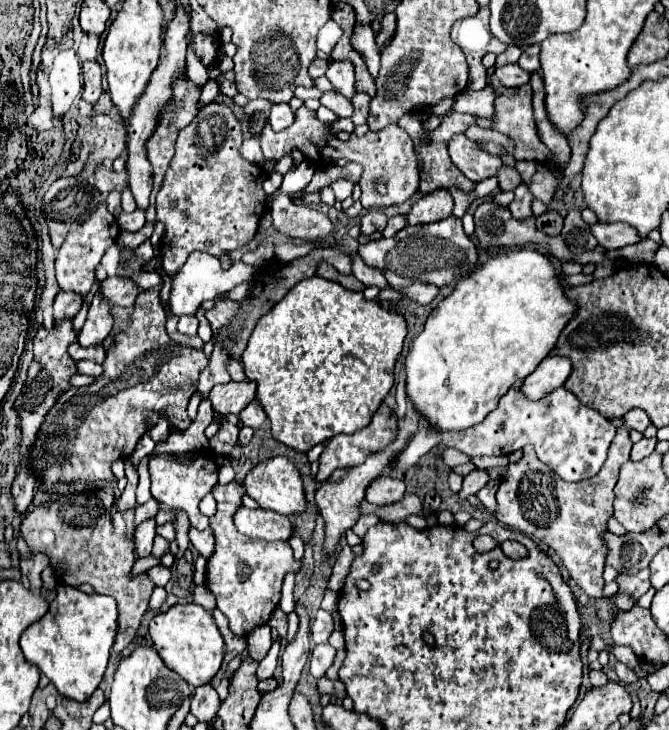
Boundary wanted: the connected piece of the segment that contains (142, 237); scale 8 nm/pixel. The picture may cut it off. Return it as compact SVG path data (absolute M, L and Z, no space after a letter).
M146 223L140 231L122 231L120 233L120 243L122 245L126 245L126 247L130 247L130 249L136 249L138 245L142 245L146 239L150 239L150 235L152 235L152 231L154 231L154 223Z

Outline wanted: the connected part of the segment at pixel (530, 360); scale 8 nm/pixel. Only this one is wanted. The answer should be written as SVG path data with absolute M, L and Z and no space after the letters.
M530 247L498 251L456 283L454 291L436 305L422 333L412 341L412 349L406 357L406 391L412 405L438 429L462 431L478 425L498 405L500 397L506 395L510 387L520 387L522 381L520 389L528 399L542 399L562 387L572 373L572 361L548 353L556 347L560 331L576 313L576 301L566 297L562 275L558 275L544 253Z

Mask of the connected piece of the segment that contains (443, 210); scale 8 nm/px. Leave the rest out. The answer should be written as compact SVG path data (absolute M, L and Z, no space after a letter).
M438 189L434 193L422 195L410 215L408 215L408 225L424 225L424 223L434 223L442 221L452 213L452 195L446 189Z

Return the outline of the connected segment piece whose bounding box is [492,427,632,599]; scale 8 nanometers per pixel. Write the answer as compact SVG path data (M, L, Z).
M618 427L608 451L608 459L602 465L600 473L580 483L566 483L544 463L540 463L536 459L534 447L528 445L522 449L524 457L518 463L508 465L508 473L504 475L496 491L496 511L492 515L502 525L514 531L518 529L538 545L550 547L554 553L558 553L572 579L584 589L586 595L594 599L604 599L602 589L606 583L602 579L602 571L608 547L602 539L602 533L606 531L606 523L612 517L612 489L618 481L618 471L622 463L630 459L630 449L632 441L628 429Z

